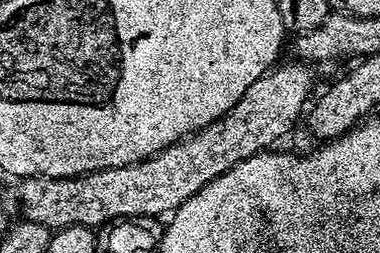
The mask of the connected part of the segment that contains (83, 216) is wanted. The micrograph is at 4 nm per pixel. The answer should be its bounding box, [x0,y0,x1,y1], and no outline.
[17,61,314,229]

